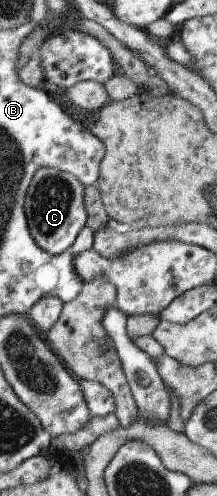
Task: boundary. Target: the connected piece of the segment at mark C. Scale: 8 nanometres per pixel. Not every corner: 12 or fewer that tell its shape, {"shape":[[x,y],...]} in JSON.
{"shape":[[42,168],[26,198],[34,238],[58,256],[88,226],[85,184]]}

